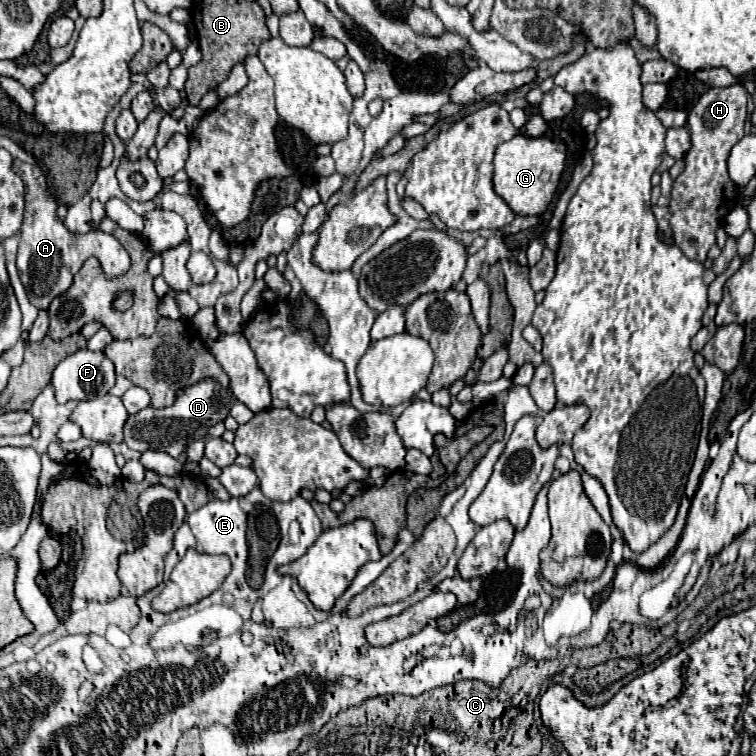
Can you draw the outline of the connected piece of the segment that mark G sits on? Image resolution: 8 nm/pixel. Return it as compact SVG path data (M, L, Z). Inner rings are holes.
M514 136L502 142L494 154L494 190L518 216L538 216L554 199L566 164L566 146L548 138Z

